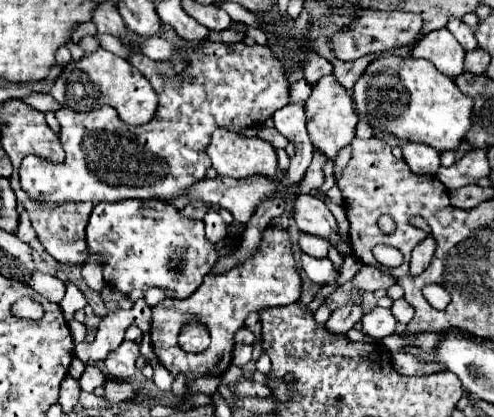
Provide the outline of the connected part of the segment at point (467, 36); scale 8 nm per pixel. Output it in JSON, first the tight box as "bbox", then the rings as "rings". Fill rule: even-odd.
{"bbox":[446,18,478,52],"rings":[[[450,18],[450,22],[448,22],[446,28],[454,34],[454,38],[460,42],[460,46],[462,46],[466,52],[472,52],[472,50],[478,48],[478,42],[476,42],[476,38],[474,38],[472,28],[466,26],[462,20],[458,20],[458,18]]]}

